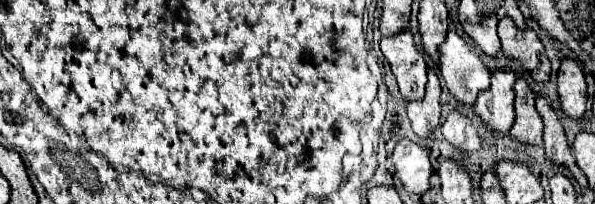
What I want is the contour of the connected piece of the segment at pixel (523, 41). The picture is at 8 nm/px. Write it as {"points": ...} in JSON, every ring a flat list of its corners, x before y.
{"points":[[503,17,499,21,499,39,501,53,505,57,515,57,535,81,549,81,549,59,545,55,545,47,541,45,533,29,519,31,509,17]]}

